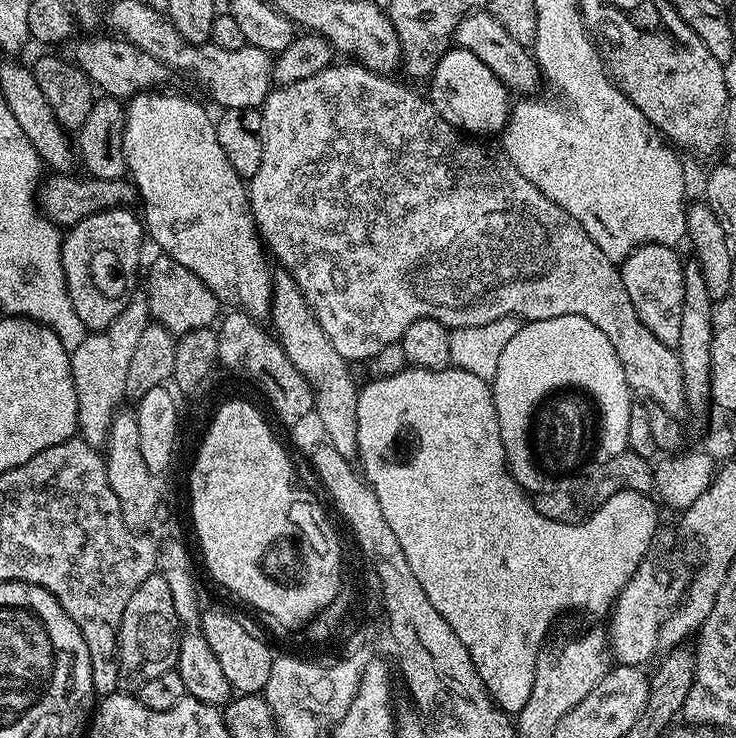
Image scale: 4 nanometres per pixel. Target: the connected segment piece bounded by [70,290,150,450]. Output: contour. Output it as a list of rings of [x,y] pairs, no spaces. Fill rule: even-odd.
[[[133,291],[122,314],[100,332],[89,331],[87,338],[70,354],[74,394],[78,398],[76,426],[79,439],[91,448],[100,450],[108,443],[112,417],[125,401],[126,373],[130,370],[130,358],[142,338],[142,330],[150,323],[148,297],[143,291]]]

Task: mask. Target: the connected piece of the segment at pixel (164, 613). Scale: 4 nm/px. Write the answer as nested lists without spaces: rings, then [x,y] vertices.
[[[159,574],[146,578],[146,582],[142,582],[142,586],[138,586],[134,594],[130,594],[130,602],[126,602],[126,610],[122,610],[122,622],[118,626],[116,661],[121,685],[128,690],[139,690],[146,682],[150,682],[150,678],[158,678],[158,674],[173,671],[178,658],[181,635],[182,625],[174,610],[174,597],[170,595],[170,585],[166,582],[166,578]]]

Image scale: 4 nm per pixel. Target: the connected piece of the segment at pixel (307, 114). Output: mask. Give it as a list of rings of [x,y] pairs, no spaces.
[[[332,62],[328,68],[319,70],[318,74],[310,78],[293,84],[281,84],[268,93],[262,105],[262,166],[258,166],[258,174],[250,177],[246,184],[248,204],[252,208],[252,217],[256,219],[256,230],[261,241],[273,257],[276,255],[280,259],[279,267],[293,276],[310,310],[314,310],[322,330],[326,330],[326,338],[330,338],[334,350],[338,350],[338,354],[342,354],[342,358],[349,362],[371,361],[378,350],[399,342],[410,322],[418,322],[422,318],[442,322],[450,330],[467,330],[470,326],[486,326],[486,322],[494,322],[503,316],[529,321],[578,314],[594,322],[594,326],[598,326],[598,330],[610,338],[610,346],[614,346],[624,367],[628,387],[637,397],[645,396],[640,398],[660,404],[662,410],[680,414],[686,408],[680,357],[673,349],[658,342],[658,338],[654,338],[646,326],[642,326],[642,318],[638,318],[634,302],[630,302],[630,294],[626,294],[626,286],[622,286],[617,261],[602,254],[584,227],[570,214],[566,214],[562,206],[546,198],[546,194],[542,194],[542,190],[538,190],[538,186],[527,180],[503,155],[491,156],[480,145],[483,143],[465,138],[459,128],[443,120],[438,110],[434,110],[431,100],[421,93],[420,97],[414,89],[392,80],[396,78],[372,72],[362,64],[344,63],[348,64]]]

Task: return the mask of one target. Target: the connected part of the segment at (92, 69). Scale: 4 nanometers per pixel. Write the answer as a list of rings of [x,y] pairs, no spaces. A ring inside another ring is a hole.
[[[88,36],[85,40],[79,38],[71,41],[72,49],[66,52],[67,59],[77,64],[87,75],[97,89],[100,88],[108,98],[131,98],[145,90],[156,90],[166,75],[164,63],[150,54],[146,54],[129,40],[108,36]]]

